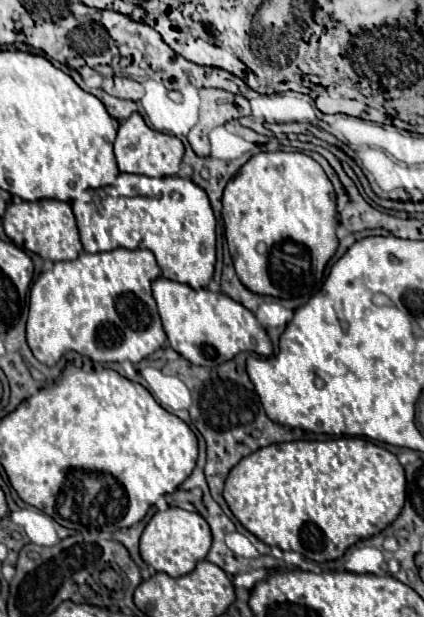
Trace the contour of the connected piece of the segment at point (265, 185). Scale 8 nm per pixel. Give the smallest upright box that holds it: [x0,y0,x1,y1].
[221,151,337,299]

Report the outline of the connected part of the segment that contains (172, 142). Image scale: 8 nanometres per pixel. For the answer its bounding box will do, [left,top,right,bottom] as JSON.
[115,113,183,177]

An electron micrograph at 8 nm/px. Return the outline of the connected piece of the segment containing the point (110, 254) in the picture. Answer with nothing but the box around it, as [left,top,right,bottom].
[27,249,165,365]

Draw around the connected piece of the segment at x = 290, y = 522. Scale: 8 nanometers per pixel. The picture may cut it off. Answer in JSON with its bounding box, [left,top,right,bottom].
[223,437,405,563]

